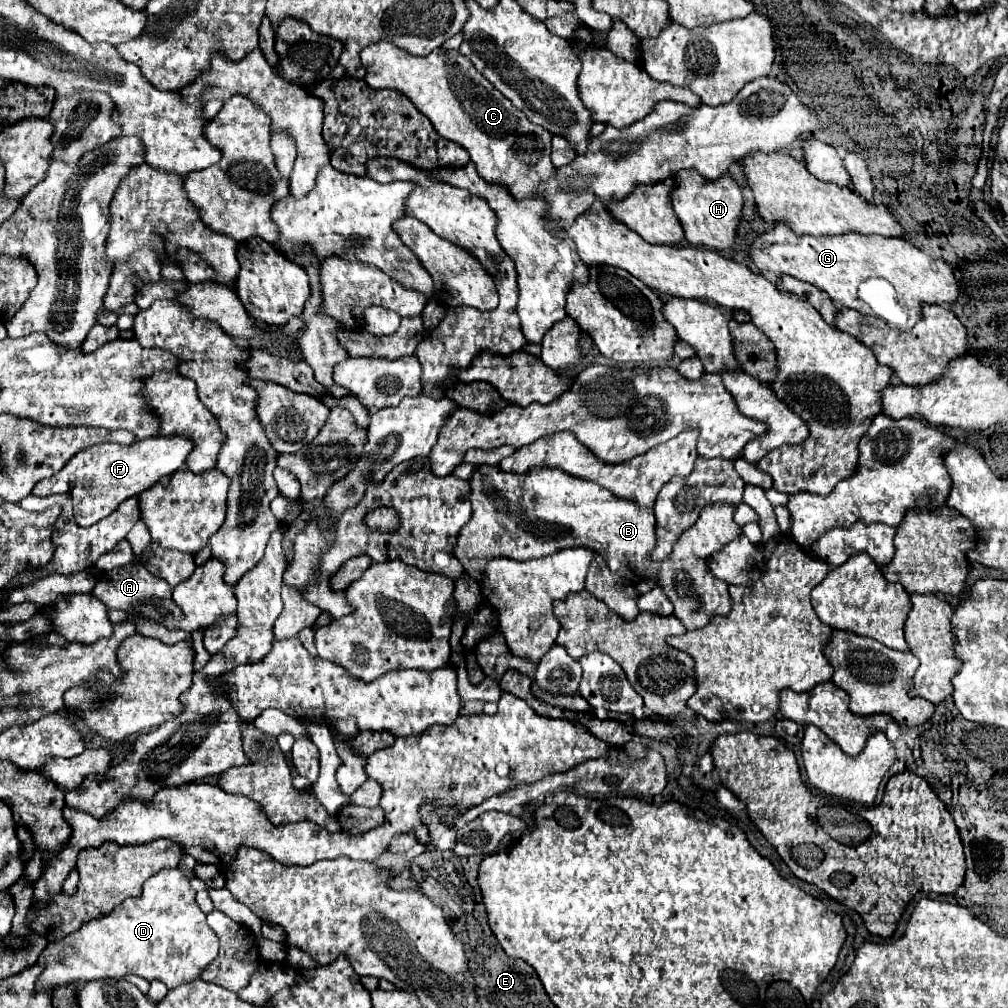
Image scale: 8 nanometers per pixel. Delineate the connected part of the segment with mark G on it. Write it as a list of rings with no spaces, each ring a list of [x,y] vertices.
[[[778,223],[772,231],[766,231],[754,239],[750,245],[746,265],[758,271],[770,271],[778,279],[782,275],[796,277],[800,281],[812,283],[820,291],[824,291],[830,301],[838,307],[850,307],[860,311],[862,315],[875,316],[870,307],[866,307],[858,297],[856,289],[864,279],[882,277],[890,281],[898,293],[900,305],[908,313],[908,323],[902,331],[909,331],[920,319],[920,303],[948,305],[958,297],[958,285],[954,281],[954,271],[942,259],[930,259],[912,243],[902,241],[898,237],[882,237],[882,235],[794,235],[790,227]]]

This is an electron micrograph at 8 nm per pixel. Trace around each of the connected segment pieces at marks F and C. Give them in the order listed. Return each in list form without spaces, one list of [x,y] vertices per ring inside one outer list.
[[[148,437],[140,439],[132,445],[120,443],[100,443],[88,449],[78,451],[62,471],[58,471],[52,479],[52,493],[66,493],[74,501],[74,519],[80,527],[90,527],[114,513],[118,505],[132,497],[140,495],[144,489],[158,483],[162,477],[178,471],[188,453],[192,451],[192,443],[184,437]]]
[[[388,41],[366,45],[360,57],[366,69],[364,81],[372,89],[394,89],[408,95],[418,111],[430,119],[440,137],[468,151],[482,179],[506,185],[514,199],[538,197],[536,187],[542,179],[554,175],[556,169],[550,161],[552,135],[528,121],[522,111],[476,71],[468,57],[446,49],[434,49],[426,57],[414,57]]]

